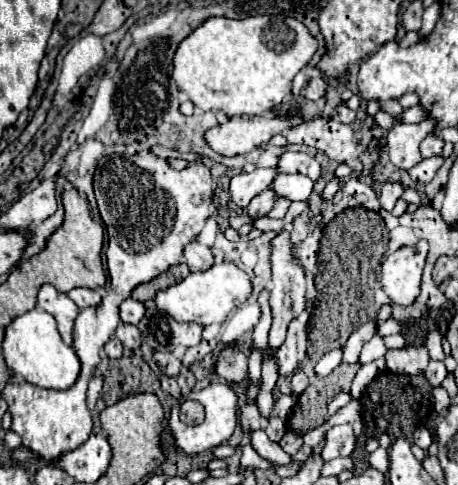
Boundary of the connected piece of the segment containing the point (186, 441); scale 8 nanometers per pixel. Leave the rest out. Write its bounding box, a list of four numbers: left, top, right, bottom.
[168,383,238,455]

